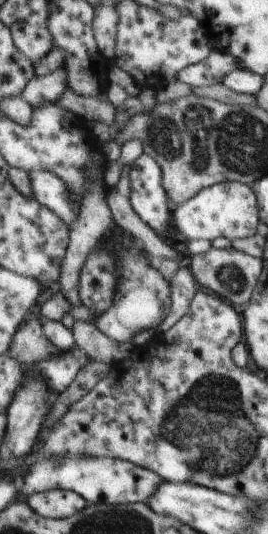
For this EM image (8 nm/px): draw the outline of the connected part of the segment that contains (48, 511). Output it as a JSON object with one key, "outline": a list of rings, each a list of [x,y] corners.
{"outline":[[[54,489],[34,493],[27,497],[27,503],[43,517],[71,517],[81,513],[88,501],[76,491]]]}

